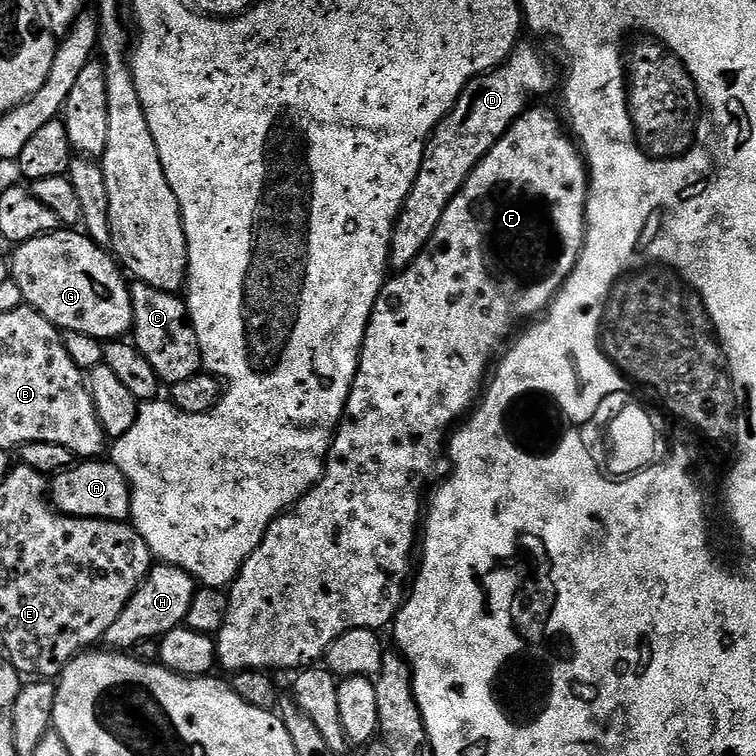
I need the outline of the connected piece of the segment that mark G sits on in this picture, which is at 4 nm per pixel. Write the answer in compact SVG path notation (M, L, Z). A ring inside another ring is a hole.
M80 230L48 232L25 244L15 245L10 259L10 278L18 284L23 303L34 309L42 318L64 332L90 334L96 340L107 342L127 337L132 330L132 303L130 284L121 265L107 247L100 247Z

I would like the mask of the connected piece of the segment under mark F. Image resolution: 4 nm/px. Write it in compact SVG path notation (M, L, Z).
M532 106L521 112L519 118L508 127L503 138L484 155L478 166L474 166L474 170L468 175L466 182L450 202L450 206L446 206L446 214L442 214L442 222L438 222L438 230L434 230L422 254L418 254L418 258L414 258L414 262L408 268L399 269L393 280L392 277L385 279L374 310L368 319L366 334L360 347L360 365L348 395L346 415L340 421L340 427L332 438L320 481L298 501L295 508L279 516L268 527L258 550L254 550L254 554L246 558L236 579L227 589L226 622L222 622L222 630L216 633L214 639L216 663L221 669L224 667L228 674L245 672L251 668L261 670L306 668L323 661L330 645L342 634L359 628L384 630L387 624L389 627L395 621L396 614L406 599L406 581L414 568L414 553L418 548L418 533L422 528L422 509L426 504L428 479L431 478L436 463L442 460L450 429L475 405L498 353L509 343L513 333L521 327L520 320L528 322L539 317L555 300L556 295L560 293L560 287L570 278L584 245L588 170L575 139L569 135L561 121L560 124L556 121L555 114L547 112L544 108Z

